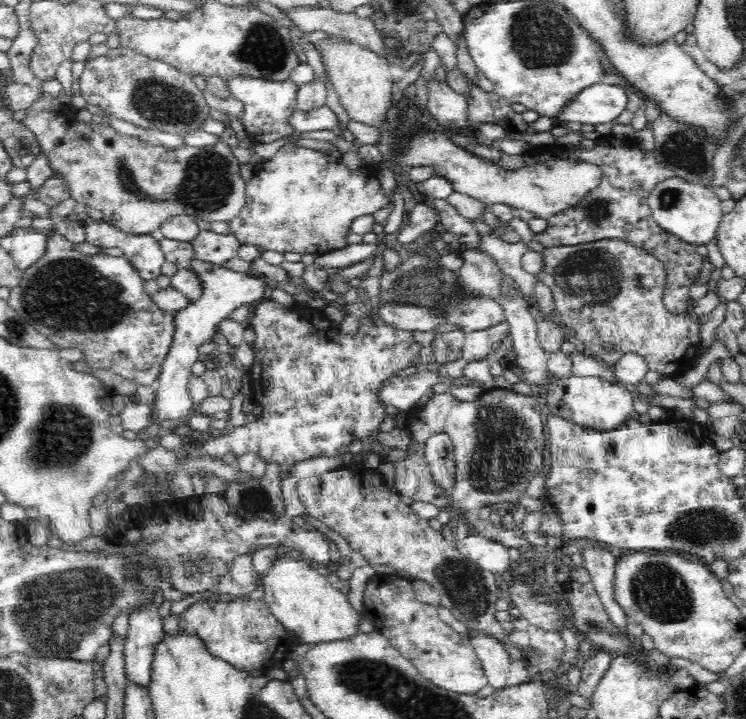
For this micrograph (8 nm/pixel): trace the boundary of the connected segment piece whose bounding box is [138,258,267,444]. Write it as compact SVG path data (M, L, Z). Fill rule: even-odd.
M194 258L186 267L192 275L196 275L202 283L202 295L196 302L189 303L188 306L174 317L174 338L164 359L161 371L157 377L155 385L155 400L152 406L154 422L148 424L144 430L140 430L140 439L146 443L153 442L159 437L162 422L172 422L178 424L180 418L192 414L195 409L189 396L188 382L191 376L191 367L197 360L203 360L200 355L200 346L211 341L216 333L216 327L222 320L228 319L230 314L242 304L256 305L265 297L267 288L264 278L254 276L250 273L240 273L229 270L225 266L205 262Z

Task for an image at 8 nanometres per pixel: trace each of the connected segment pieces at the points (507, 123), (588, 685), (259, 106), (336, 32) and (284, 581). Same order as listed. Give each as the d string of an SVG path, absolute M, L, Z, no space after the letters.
M464 78L467 84L467 120L469 125L495 124L505 128L508 132L518 134L530 134L536 132L528 126L523 115L512 109L512 103L493 92L486 92L480 85L472 84L468 78Z
M594 650L591 658L581 665L581 679L574 691L580 694L582 698L590 700L612 660L613 656L607 652Z
M230 75L225 78L230 94L243 106L243 125L251 142L270 144L282 140L294 132L290 123L292 114L297 108L297 88L290 79L281 82L257 79L246 75Z
M319 6L288 7L282 9L280 18L284 16L292 22L292 26L300 28L304 33L321 30L328 37L344 37L362 43L383 57L391 52L383 45L379 30L370 18L358 17L355 13L340 14L330 7Z
M282 556L262 575L263 602L286 630L297 636L298 643L340 642L361 634L362 615L366 612L352 606L347 595L334 587L327 576L318 573L309 561Z

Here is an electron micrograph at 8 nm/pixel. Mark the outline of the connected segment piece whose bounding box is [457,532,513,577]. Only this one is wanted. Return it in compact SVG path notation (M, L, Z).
M470 532L466 537L457 541L457 548L470 562L486 572L501 574L502 577L511 574L513 561L508 558L508 548L484 534L474 535L474 532Z

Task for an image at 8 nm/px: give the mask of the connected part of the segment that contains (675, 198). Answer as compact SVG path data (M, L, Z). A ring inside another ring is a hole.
M672 177L660 182L650 198L651 217L665 233L671 234L680 242L706 246L712 238L721 218L725 215L720 209L720 200L712 188L700 184L690 184L682 178Z

